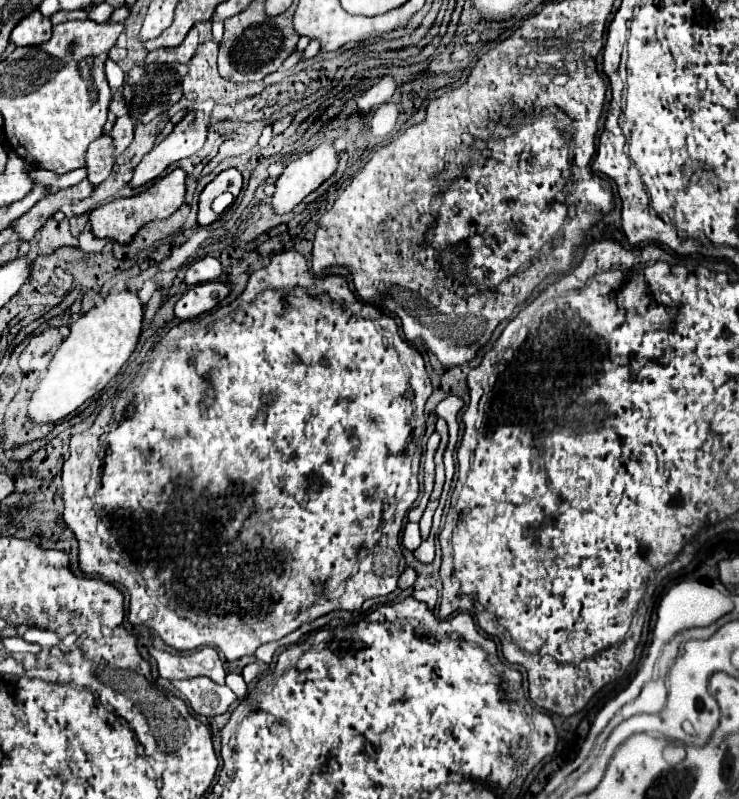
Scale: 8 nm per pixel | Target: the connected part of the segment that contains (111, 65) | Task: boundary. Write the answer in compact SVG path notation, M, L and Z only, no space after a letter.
M108 60L108 62L106 62L106 78L108 78L108 82L110 82L110 88L114 90L114 88L120 88L120 86L122 86L122 82L124 82L124 72L120 70L120 66L118 66L116 62Z

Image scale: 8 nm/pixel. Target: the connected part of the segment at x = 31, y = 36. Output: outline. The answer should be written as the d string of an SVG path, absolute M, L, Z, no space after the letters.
M38 10L24 16L16 28L12 30L12 42L16 46L34 46L44 44L52 36L52 22L50 18L42 16Z

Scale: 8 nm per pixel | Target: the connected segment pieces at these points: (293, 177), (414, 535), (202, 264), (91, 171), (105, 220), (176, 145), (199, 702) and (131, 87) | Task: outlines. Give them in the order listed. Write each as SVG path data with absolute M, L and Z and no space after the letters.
M330 142L316 146L312 152L290 162L276 180L276 192L270 206L276 214L288 214L310 192L326 182L338 166L338 156Z
M408 522L406 528L404 528L404 534L402 534L402 544L406 550L414 552L418 546L420 546L420 530L418 530L418 524L414 522Z
M206 256L206 258L202 258L202 260L188 266L184 282L188 286L196 286L196 284L202 284L202 282L212 282L220 274L222 274L220 262L216 258L212 258L212 256Z
M100 136L96 142L92 142L86 150L86 178L90 184L98 186L100 182L104 182L114 166L114 158L112 158L112 138Z
M176 168L168 172L164 178L160 178L154 186L144 190L138 196L132 198L116 198L96 210L90 212L90 226L96 238L110 238L118 244L130 244L134 234L152 220L164 220L170 214L174 214L186 196L186 172Z
M188 112L172 130L168 138L164 138L158 146L154 146L142 162L134 168L132 180L128 182L130 188L140 188L152 180L156 180L170 164L190 158L196 154L208 134L208 120L202 112Z
M198 676L190 680L174 680L172 684L182 692L190 706L204 716L224 714L236 700L236 694L228 686L218 686L210 678Z
M142 64L142 66L134 66L128 72L128 80L122 86L122 100L126 102L128 110L140 112L140 122L148 124L150 120L154 120L156 116L160 116L162 112L166 112L172 104L176 104L182 96L182 80L188 72L186 64Z

